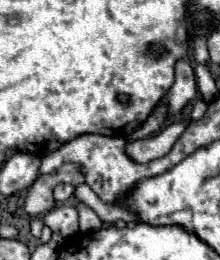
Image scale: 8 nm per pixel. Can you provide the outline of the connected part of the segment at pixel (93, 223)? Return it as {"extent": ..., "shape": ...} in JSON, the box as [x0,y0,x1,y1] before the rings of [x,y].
{"extent":[78,205,102,233],"shape":[[[78,205],[78,213],[80,213],[80,231],[82,233],[90,233],[90,231],[98,231],[102,221],[100,217],[88,207],[88,205]]]}

